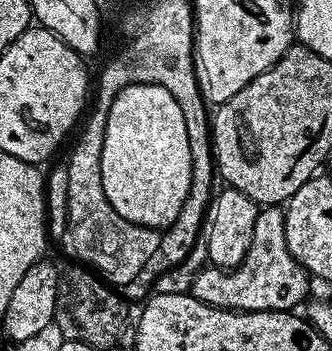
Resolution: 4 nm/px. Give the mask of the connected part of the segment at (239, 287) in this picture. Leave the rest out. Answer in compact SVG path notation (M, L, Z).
M279 205L264 206L255 222L253 245L249 245L245 261L233 269L203 265L189 287L189 294L205 305L226 311L291 311L299 302L302 304L309 295L309 276L289 253L283 212Z

